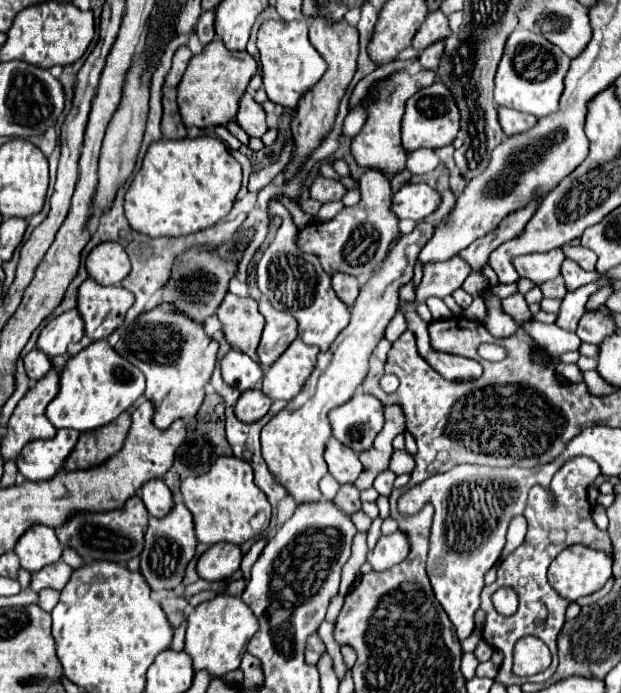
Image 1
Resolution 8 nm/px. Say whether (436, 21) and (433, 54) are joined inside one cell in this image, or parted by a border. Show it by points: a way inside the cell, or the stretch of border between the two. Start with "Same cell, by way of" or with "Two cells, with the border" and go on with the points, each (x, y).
Two cells, with the border (420, 53), (424, 49), (427, 49), (430, 45), (433, 45), (435, 42), (445, 41)

